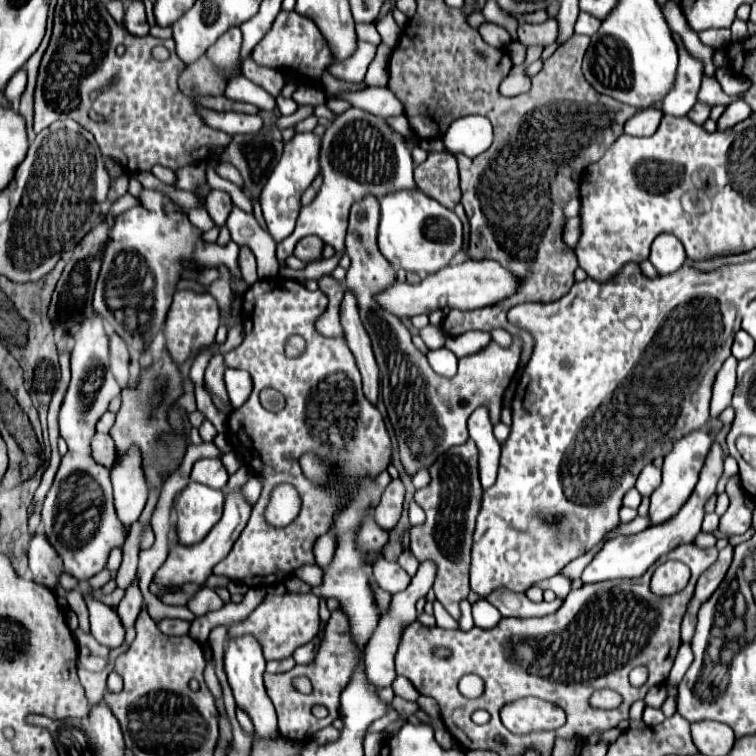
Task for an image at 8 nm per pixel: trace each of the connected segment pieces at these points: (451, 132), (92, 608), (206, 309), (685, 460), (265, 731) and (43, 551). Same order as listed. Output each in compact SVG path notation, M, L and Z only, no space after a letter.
M468 115L452 121L444 135L444 147L450 153L462 153L466 157L478 157L490 149L494 135L492 123L482 115Z
M78 585L86 605L88 605L88 613L90 613L90 633L96 637L98 643L110 647L110 649L116 649L122 645L124 641L124 627L120 623L120 617L118 613L104 605L102 601L98 601L94 595L92 595L92 587L82 587Z
M192 289L176 291L174 301L172 301L168 315L166 315L166 323L164 323L166 347L172 355L172 359L176 363L184 363L200 347L214 343L214 335L216 335L218 325L220 325L220 307L212 295L196 293Z
M696 429L688 433L686 437L678 439L672 451L664 457L664 467L662 467L662 485L650 495L650 519L652 525L658 525L666 519L670 519L682 503L688 501L690 493L694 491L694 485L698 483L698 473L702 471L702 465L706 461L706 453L710 451L710 445L714 443L714 435L708 429Z
M242 635L242 637L228 637L228 647L224 653L224 671L228 675L228 683L232 687L236 705L242 707L254 721L254 729L258 735L262 737L270 737L272 733L276 733L276 711L274 705L270 701L270 697L266 695L266 687L262 683L264 677L264 655L262 655L262 645L258 643L258 639L254 639L252 635Z
M40 531L30 537L28 557L30 557L32 579L52 589L62 573L62 559L58 557L58 551L50 547L50 541L46 541L46 533Z

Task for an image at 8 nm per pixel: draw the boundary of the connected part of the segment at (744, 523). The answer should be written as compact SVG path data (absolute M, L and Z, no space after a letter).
M732 477L726 485L730 497L728 511L720 517L720 531L724 535L742 535L752 525L752 509L746 507L746 495L740 487L740 477Z

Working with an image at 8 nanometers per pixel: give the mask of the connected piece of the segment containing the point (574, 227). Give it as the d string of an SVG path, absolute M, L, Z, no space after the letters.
M572 217L566 221L564 225L564 231L562 231L562 241L568 245L568 247L574 247L578 243L578 233L580 233L580 223L578 223L578 217Z

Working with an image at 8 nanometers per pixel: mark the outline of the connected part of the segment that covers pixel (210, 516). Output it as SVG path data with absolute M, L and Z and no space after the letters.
M190 483L178 503L174 505L178 513L178 537L184 545L194 545L202 541L208 531L220 521L224 505L224 493L204 487L200 483Z

